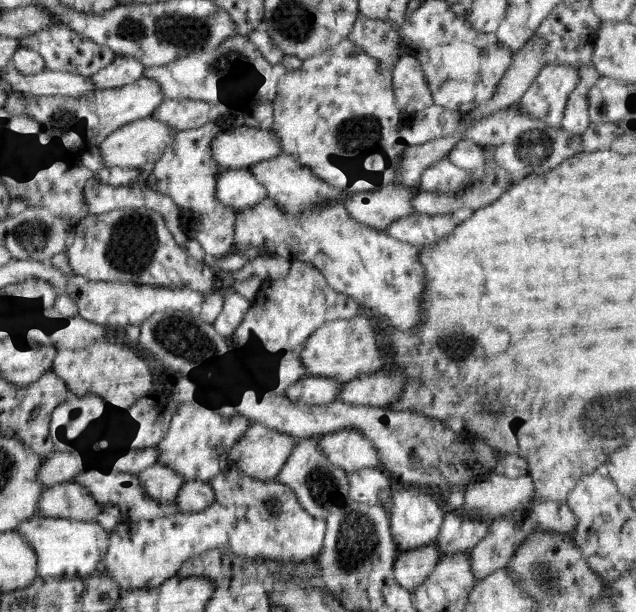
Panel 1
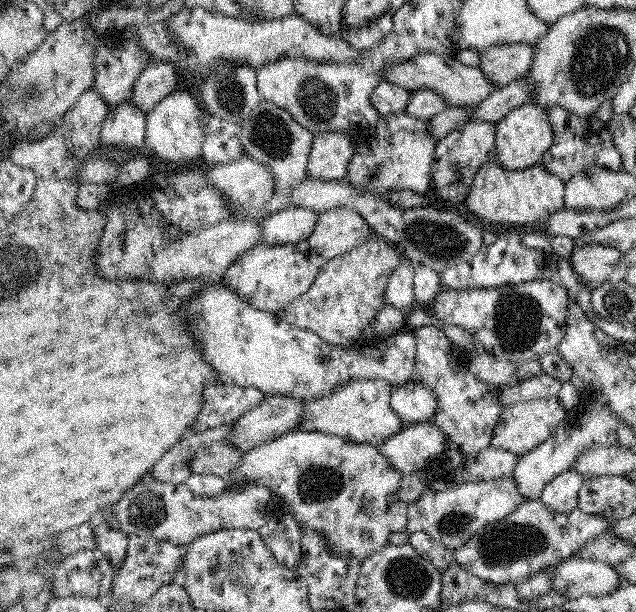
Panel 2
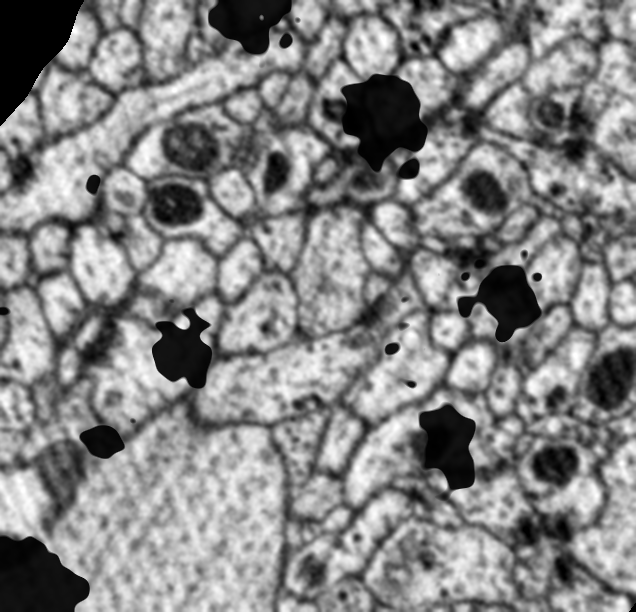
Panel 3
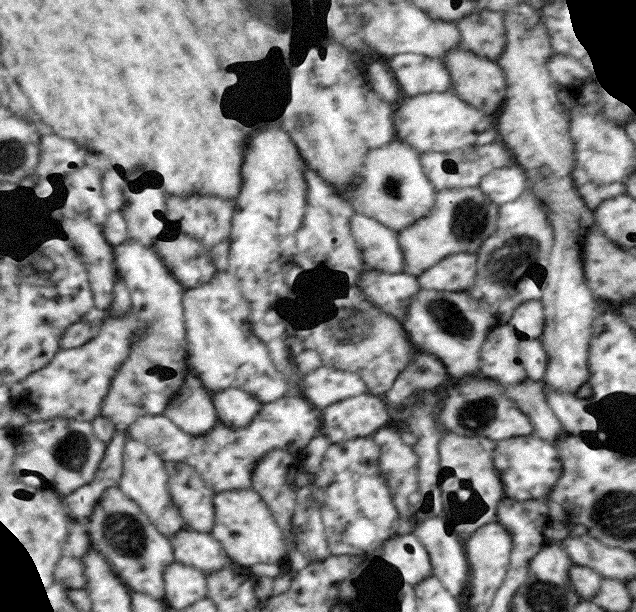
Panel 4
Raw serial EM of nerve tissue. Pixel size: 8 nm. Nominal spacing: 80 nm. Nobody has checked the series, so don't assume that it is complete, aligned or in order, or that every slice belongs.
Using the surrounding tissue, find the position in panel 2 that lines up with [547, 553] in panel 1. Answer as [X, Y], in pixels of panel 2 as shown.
[37, 120]

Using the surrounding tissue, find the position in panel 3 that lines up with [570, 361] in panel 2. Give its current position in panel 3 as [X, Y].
[549, 191]

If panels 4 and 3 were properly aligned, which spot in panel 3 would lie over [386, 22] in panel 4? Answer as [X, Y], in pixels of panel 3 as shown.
[32, 365]

